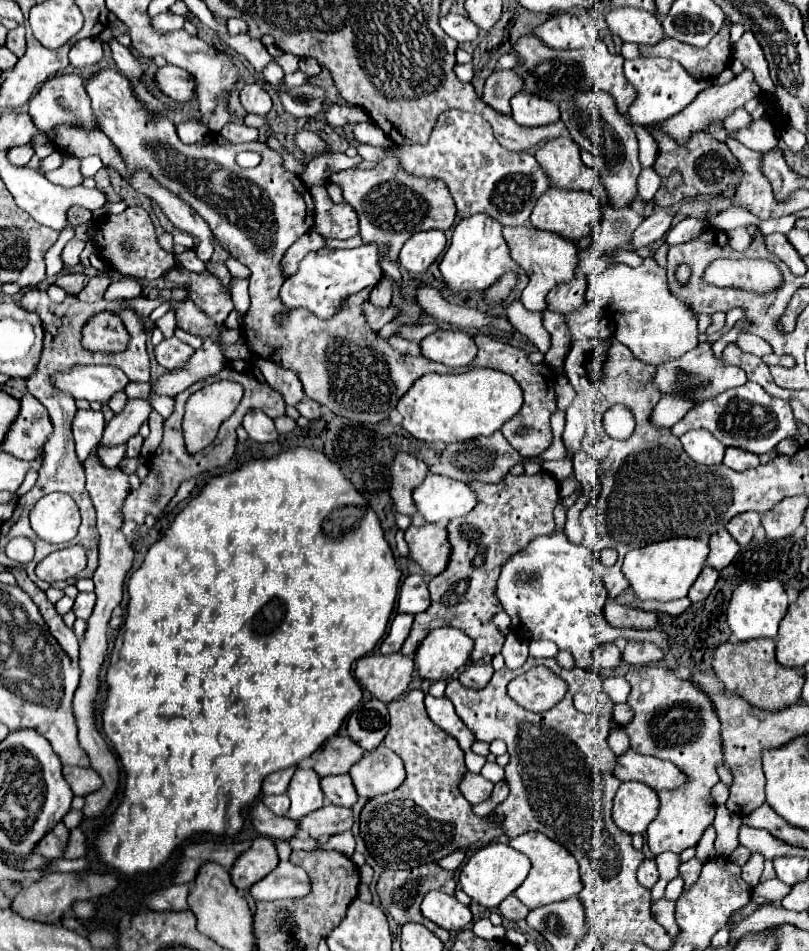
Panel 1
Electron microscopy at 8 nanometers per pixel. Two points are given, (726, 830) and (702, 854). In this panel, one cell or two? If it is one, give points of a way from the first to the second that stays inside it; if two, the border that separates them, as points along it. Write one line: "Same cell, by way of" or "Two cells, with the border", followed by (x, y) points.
Two cells, with the border (713, 825), (716, 830), (716, 840), (714, 843), (715, 850), (717, 851), (716, 856)

